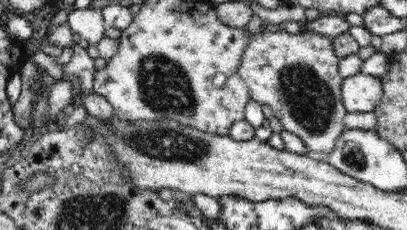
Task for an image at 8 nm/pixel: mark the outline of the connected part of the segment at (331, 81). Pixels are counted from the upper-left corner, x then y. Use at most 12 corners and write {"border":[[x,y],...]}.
{"border":[[250,34],[250,96],[317,157],[345,129],[333,37]]}

